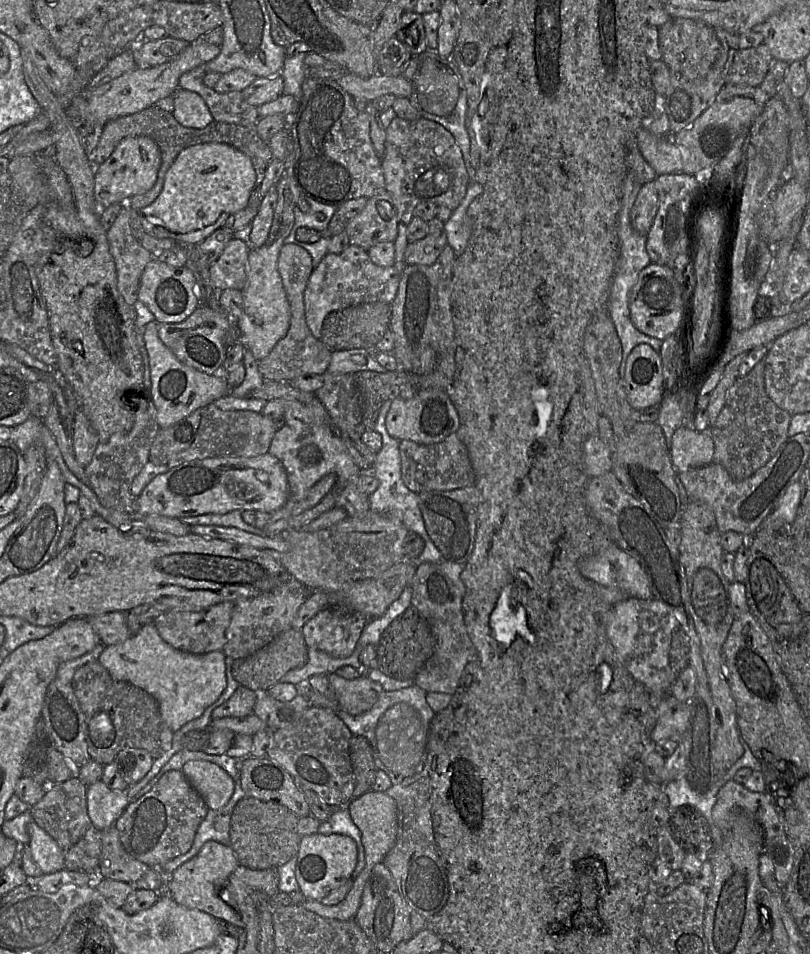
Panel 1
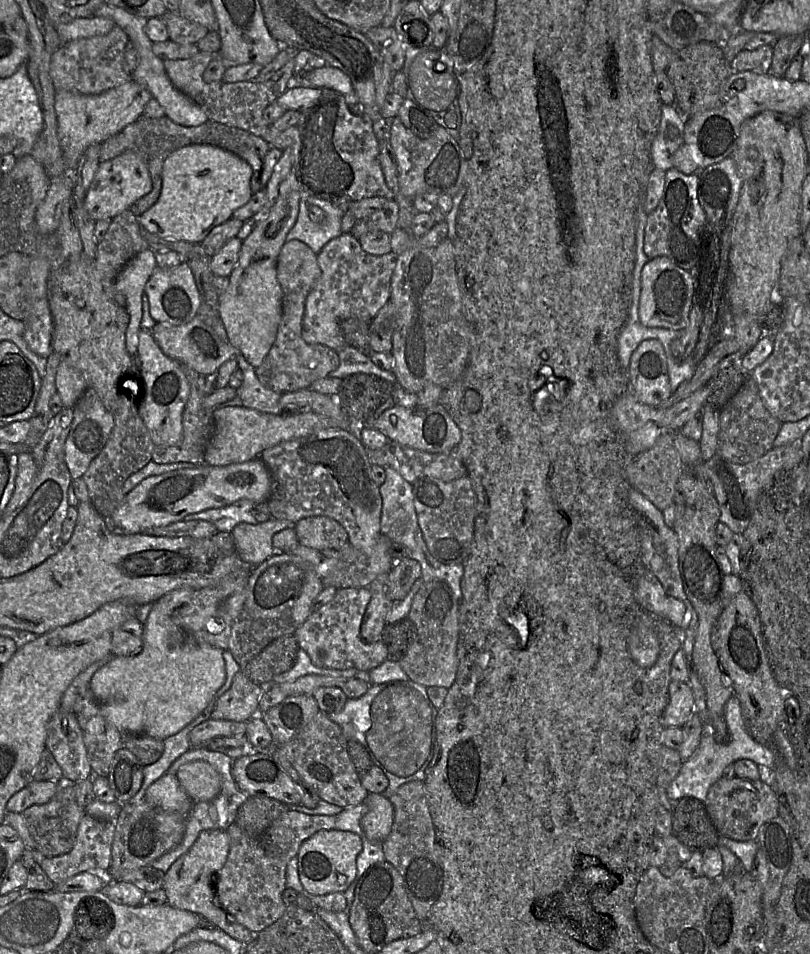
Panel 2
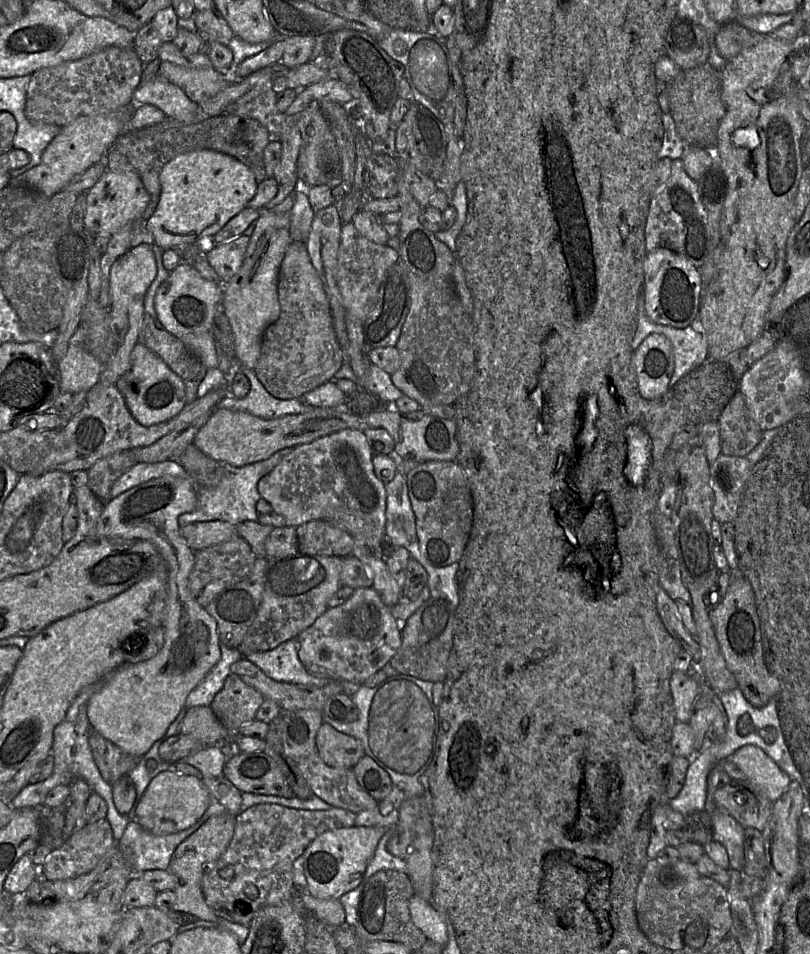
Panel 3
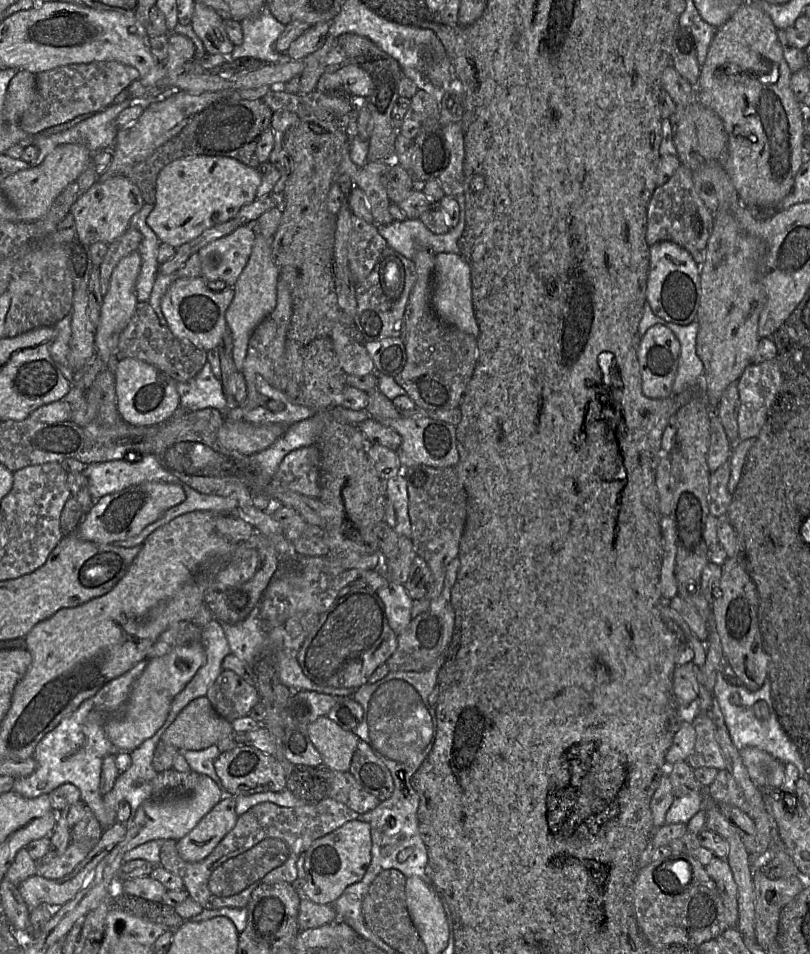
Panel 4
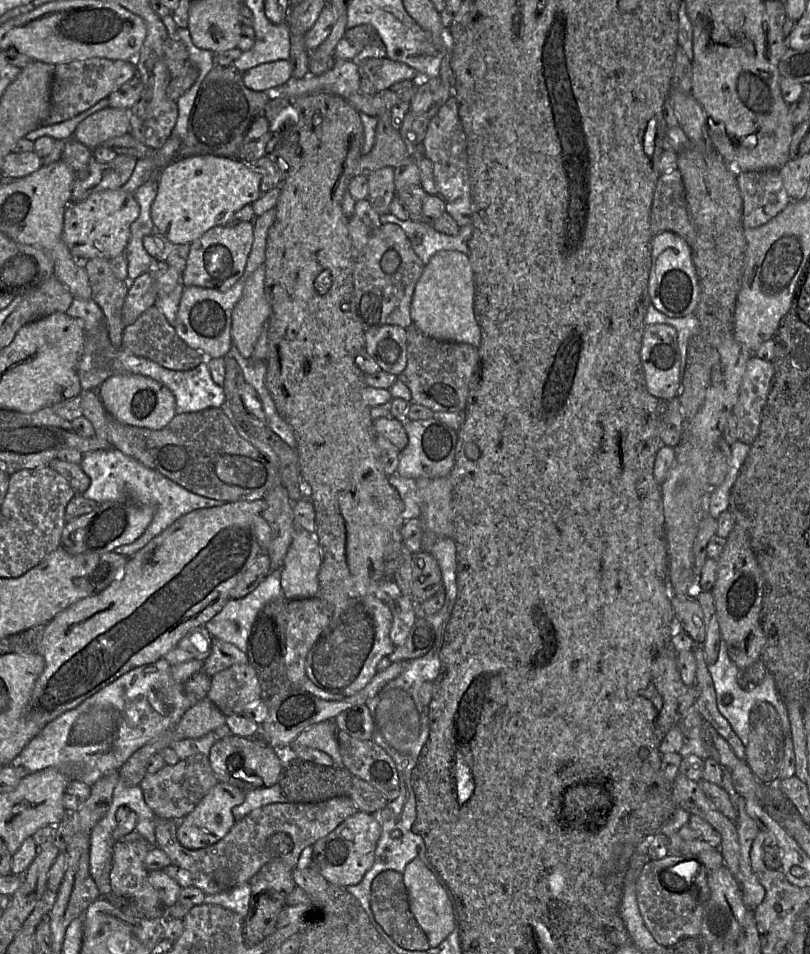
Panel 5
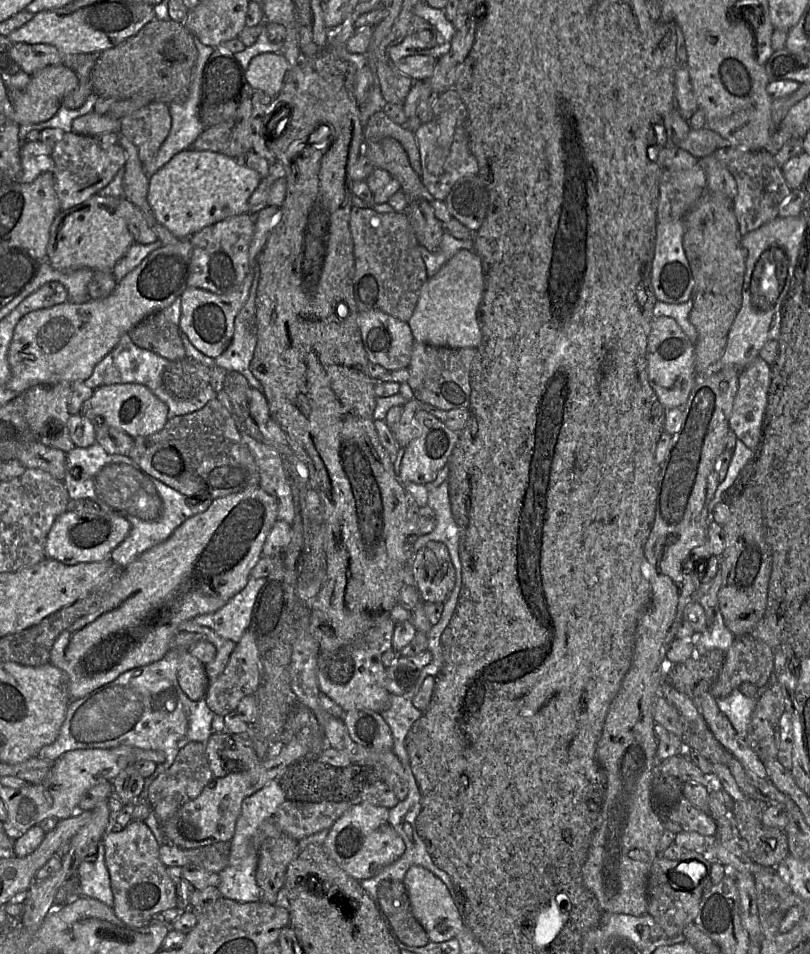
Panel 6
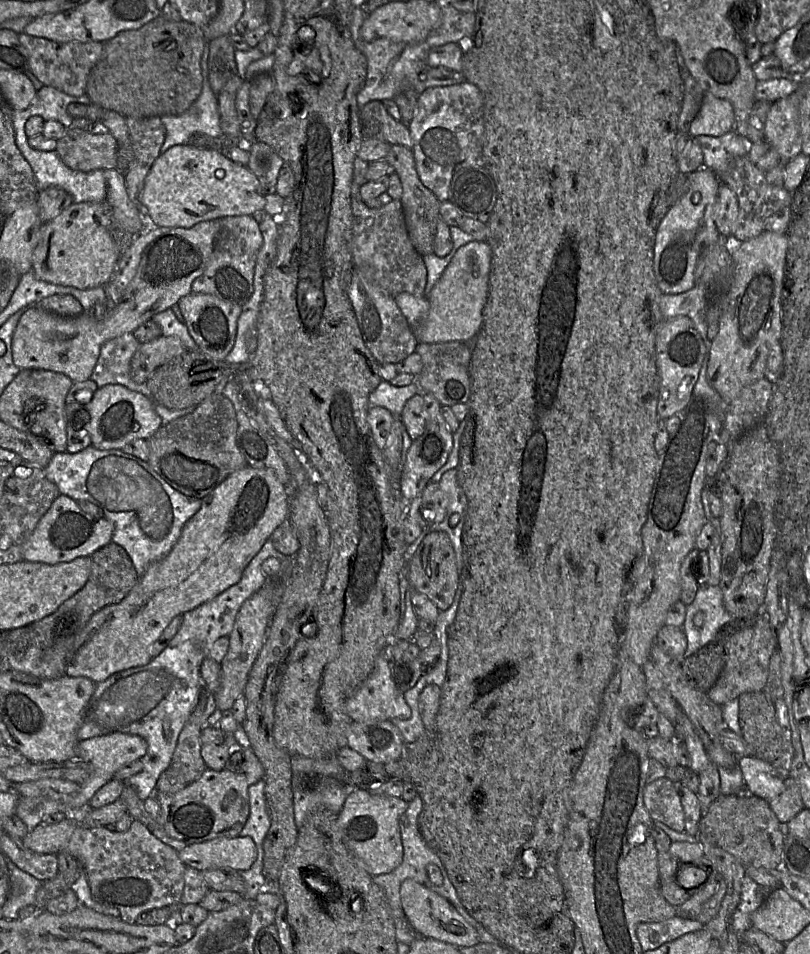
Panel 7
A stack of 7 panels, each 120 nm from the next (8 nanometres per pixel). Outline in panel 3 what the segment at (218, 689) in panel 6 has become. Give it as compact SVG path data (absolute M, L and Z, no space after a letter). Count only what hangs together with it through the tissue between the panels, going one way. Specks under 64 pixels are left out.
M229 674L222 689L214 696L211 709L231 732L256 718L263 695L235 674Z

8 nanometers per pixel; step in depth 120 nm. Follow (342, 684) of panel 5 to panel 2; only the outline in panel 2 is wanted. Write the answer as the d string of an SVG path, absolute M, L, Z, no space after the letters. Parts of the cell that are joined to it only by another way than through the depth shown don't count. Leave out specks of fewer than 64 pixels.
M369 587L338 589L329 603L313 611L297 628L293 635L299 648L309 655L315 666L338 670L354 668L369 672L388 659L388 649L382 640L367 643L360 635L363 616L371 595Z

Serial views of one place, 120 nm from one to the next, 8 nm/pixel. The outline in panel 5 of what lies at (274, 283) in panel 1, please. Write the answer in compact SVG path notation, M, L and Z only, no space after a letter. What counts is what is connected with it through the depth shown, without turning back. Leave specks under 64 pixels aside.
M259 266L247 279L242 296L231 316L231 341L244 358L250 358L257 339L271 315L265 288L265 266Z

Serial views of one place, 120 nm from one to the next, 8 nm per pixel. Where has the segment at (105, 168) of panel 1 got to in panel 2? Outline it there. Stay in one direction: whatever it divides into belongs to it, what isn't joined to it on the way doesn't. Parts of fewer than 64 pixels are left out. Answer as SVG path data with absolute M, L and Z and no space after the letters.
M125 152L108 161L100 162L88 188L84 208L95 222L102 219L112 220L129 210L137 200L149 194L151 190L152 180L144 160L134 152Z

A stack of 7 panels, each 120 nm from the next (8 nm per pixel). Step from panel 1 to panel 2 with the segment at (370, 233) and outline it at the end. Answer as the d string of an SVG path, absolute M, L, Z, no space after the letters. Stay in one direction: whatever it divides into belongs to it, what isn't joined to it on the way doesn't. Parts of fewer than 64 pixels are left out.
M388 199L381 209L357 221L350 233L357 239L372 231L382 231L390 235L398 227L398 214L397 203L393 199Z

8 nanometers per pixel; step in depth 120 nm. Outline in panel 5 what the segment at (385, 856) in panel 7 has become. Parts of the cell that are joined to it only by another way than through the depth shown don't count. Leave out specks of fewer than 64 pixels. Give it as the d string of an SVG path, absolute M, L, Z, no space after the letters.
M357 811L335 830L316 841L311 865L331 884L346 888L358 884L375 860L375 849L381 835L381 826L374 815Z

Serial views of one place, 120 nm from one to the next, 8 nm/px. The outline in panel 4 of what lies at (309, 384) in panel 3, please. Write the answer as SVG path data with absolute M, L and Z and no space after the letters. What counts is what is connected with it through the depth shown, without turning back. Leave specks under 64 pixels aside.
M280 277L277 281L276 306L254 329L248 343L248 350L244 360L242 374L246 380L247 399L241 405L246 408L256 408L266 405L265 398L260 395L253 380L256 375L262 376L271 386L284 392L287 387L287 364L285 356L285 342L287 330L292 315L292 294L287 282Z

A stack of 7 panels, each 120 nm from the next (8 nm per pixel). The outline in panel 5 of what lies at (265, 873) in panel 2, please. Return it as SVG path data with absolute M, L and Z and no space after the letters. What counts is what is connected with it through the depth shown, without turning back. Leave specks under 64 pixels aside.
M334 797L316 803L273 803L262 806L236 821L224 838L200 849L188 849L177 839L177 822L156 819L154 846L162 849L171 861L190 872L193 886L206 895L229 891L250 882L267 863L279 861L293 871L304 848L335 830L344 820L359 811L350 797Z

